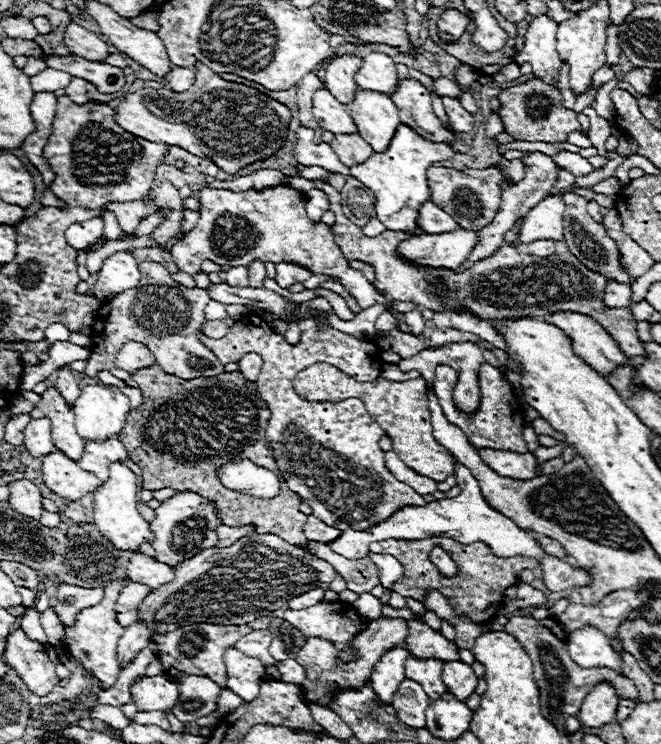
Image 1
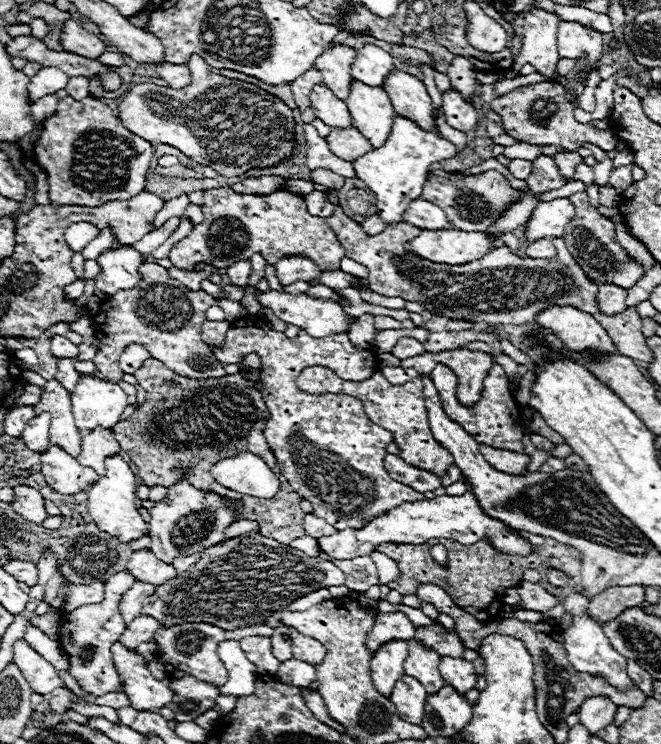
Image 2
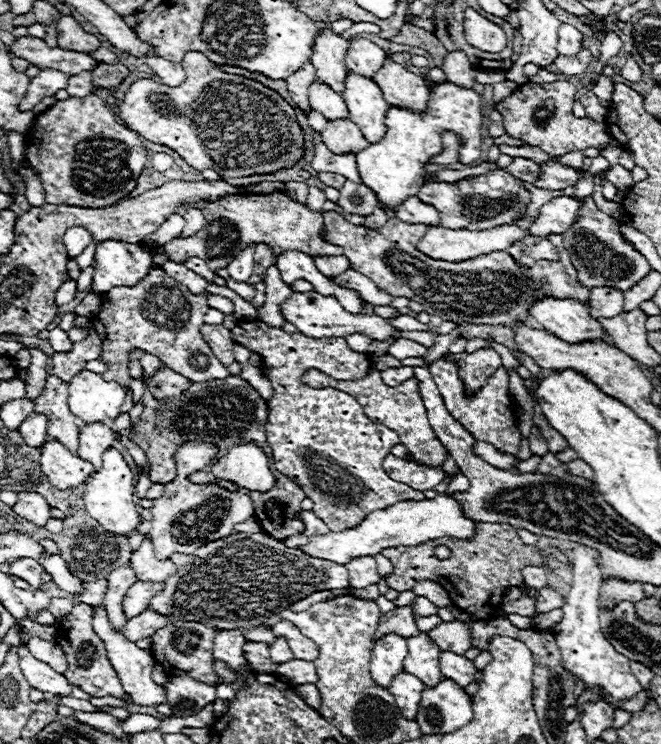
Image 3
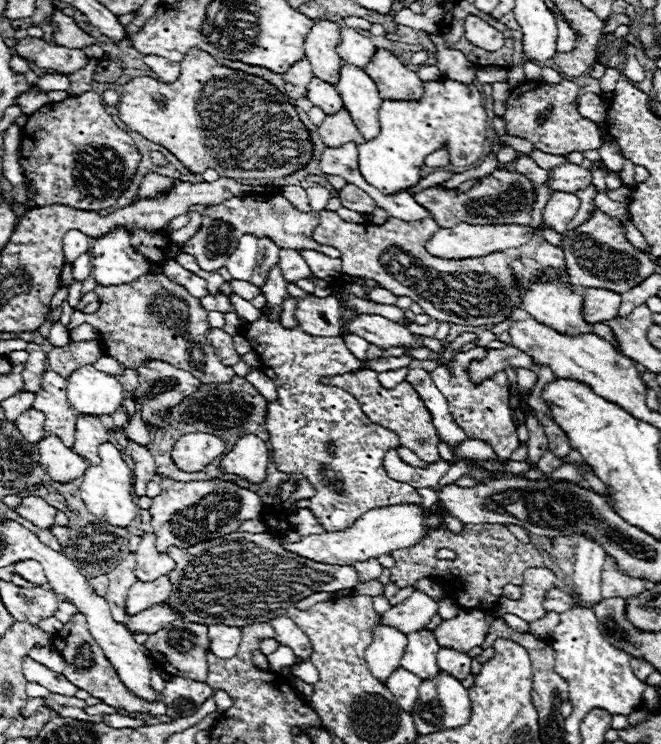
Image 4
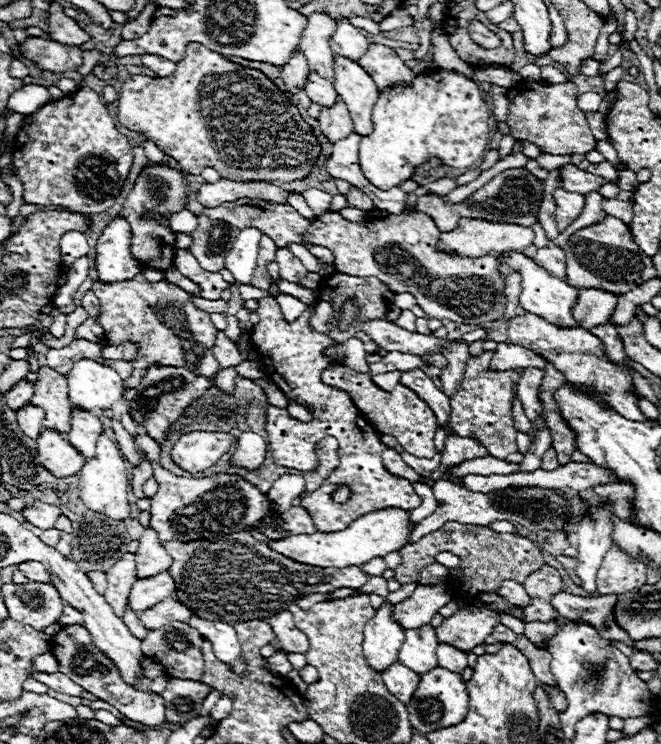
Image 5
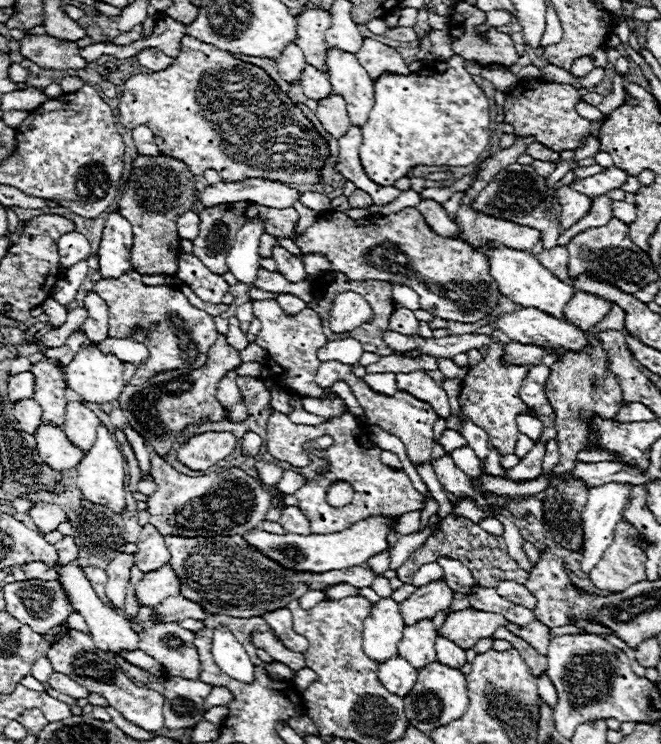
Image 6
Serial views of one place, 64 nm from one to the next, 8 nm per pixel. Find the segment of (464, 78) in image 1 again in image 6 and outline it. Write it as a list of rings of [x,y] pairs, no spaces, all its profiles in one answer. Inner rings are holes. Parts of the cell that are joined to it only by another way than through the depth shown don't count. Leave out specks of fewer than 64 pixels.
[[[432,30],[430,32],[430,42],[432,42],[432,54],[438,58],[438,60],[448,60],[454,52],[452,52],[452,48],[450,48],[450,36],[448,36],[448,32],[444,32],[444,30]]]

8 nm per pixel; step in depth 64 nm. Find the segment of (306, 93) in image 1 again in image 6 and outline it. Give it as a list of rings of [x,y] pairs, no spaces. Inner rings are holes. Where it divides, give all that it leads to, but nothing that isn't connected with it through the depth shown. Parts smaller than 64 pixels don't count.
[[[288,44],[288,48],[284,50],[284,56],[280,56],[280,60],[278,60],[276,64],[278,64],[280,76],[282,76],[288,84],[300,82],[302,72],[304,72],[304,68],[306,68],[304,54],[302,54],[302,50],[300,50],[296,44]]]

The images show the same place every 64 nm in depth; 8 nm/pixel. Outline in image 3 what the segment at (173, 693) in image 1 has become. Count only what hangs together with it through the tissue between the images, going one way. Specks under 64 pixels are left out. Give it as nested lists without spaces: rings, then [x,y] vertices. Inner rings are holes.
[[[100,606],[96,608],[94,628],[96,628],[96,634],[106,642],[108,658],[112,660],[112,666],[116,668],[116,672],[118,672],[118,676],[120,676],[120,682],[124,684],[124,692],[130,696],[132,704],[136,704],[136,706],[158,706],[158,704],[166,704],[166,690],[152,680],[154,658],[152,658],[146,650],[140,650],[136,644],[128,642],[122,632],[112,630],[112,626],[108,624],[106,612],[104,612]]]

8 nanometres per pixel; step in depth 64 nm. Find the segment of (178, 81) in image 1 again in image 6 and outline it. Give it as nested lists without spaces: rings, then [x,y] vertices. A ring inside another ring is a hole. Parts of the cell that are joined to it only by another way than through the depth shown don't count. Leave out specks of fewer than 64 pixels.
[[[144,50],[144,52],[136,54],[136,58],[138,58],[140,66],[146,66],[154,72],[162,72],[162,70],[172,66],[172,60],[168,56],[164,56],[162,52],[156,52],[156,50]]]

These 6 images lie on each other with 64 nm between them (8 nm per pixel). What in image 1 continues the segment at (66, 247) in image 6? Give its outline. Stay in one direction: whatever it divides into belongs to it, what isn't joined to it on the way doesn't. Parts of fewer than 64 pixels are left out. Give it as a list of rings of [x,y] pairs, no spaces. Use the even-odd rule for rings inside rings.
[[[98,216],[89,221],[70,225],[66,230],[66,240],[72,248],[84,250],[86,246],[94,244],[104,234],[102,230],[104,230],[104,220]]]

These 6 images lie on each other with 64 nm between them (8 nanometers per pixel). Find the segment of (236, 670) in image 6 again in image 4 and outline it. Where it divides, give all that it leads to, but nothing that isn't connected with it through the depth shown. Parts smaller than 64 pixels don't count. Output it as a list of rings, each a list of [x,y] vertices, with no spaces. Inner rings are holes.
[[[210,624],[208,636],[212,640],[212,654],[222,659],[234,658],[242,642],[242,632],[240,628],[234,628],[234,626]]]

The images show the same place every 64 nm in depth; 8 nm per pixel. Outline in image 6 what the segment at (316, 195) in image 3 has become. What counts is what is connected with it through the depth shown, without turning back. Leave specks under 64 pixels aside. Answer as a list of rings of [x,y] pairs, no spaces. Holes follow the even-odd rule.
[[[304,192],[300,196],[302,204],[308,206],[310,210],[322,214],[322,212],[330,212],[332,210],[332,204],[330,204],[330,198],[324,196],[324,194],[318,194],[318,192]]]

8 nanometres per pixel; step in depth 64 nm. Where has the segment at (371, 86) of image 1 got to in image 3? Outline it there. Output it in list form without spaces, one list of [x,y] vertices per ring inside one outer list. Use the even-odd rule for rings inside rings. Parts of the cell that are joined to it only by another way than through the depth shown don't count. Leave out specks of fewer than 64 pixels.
[[[358,38],[358,40],[350,42],[346,66],[348,66],[348,70],[372,80],[374,74],[384,66],[386,58],[388,58],[388,54],[380,46],[376,46],[370,40]]]

